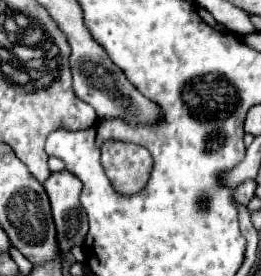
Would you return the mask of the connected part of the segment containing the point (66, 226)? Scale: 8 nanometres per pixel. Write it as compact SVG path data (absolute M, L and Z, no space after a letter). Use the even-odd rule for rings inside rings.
M65 170L51 174L43 186L51 202L59 252L67 254L75 244L81 246L87 234L87 214L79 206L79 194L83 184L79 178Z

